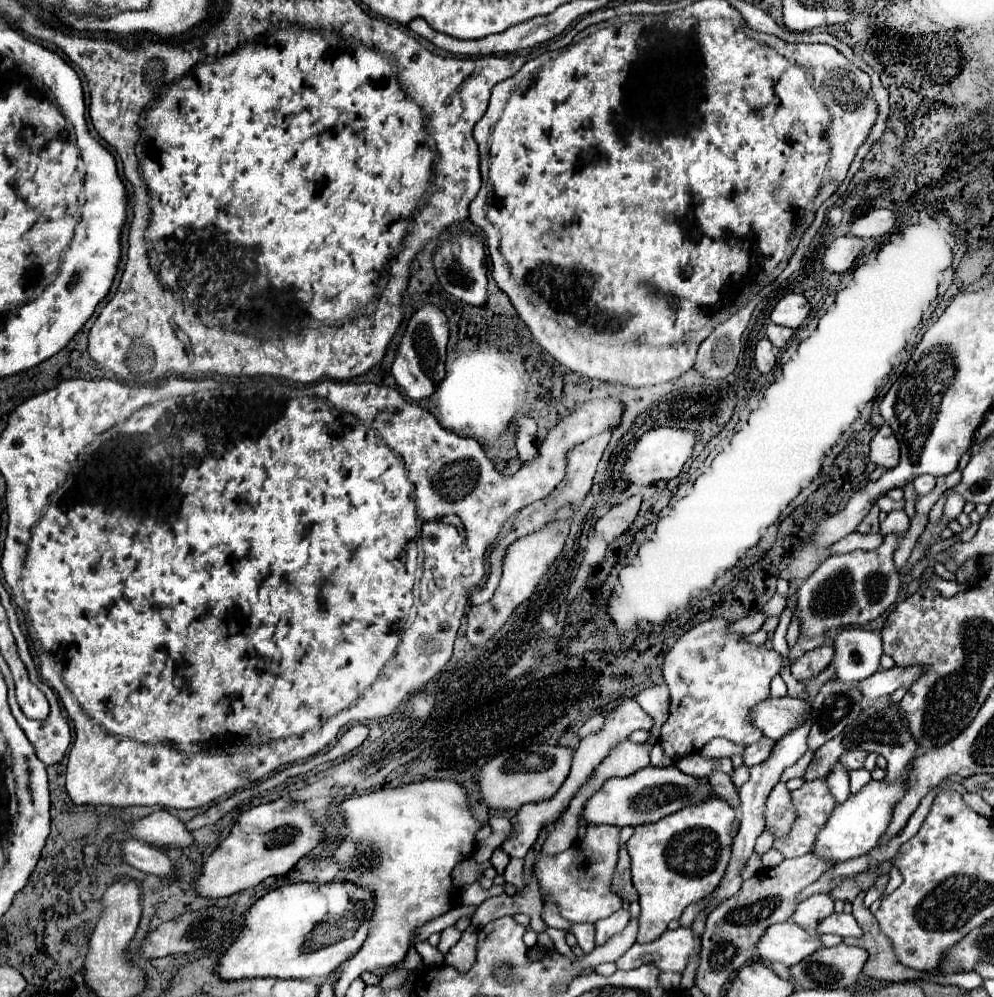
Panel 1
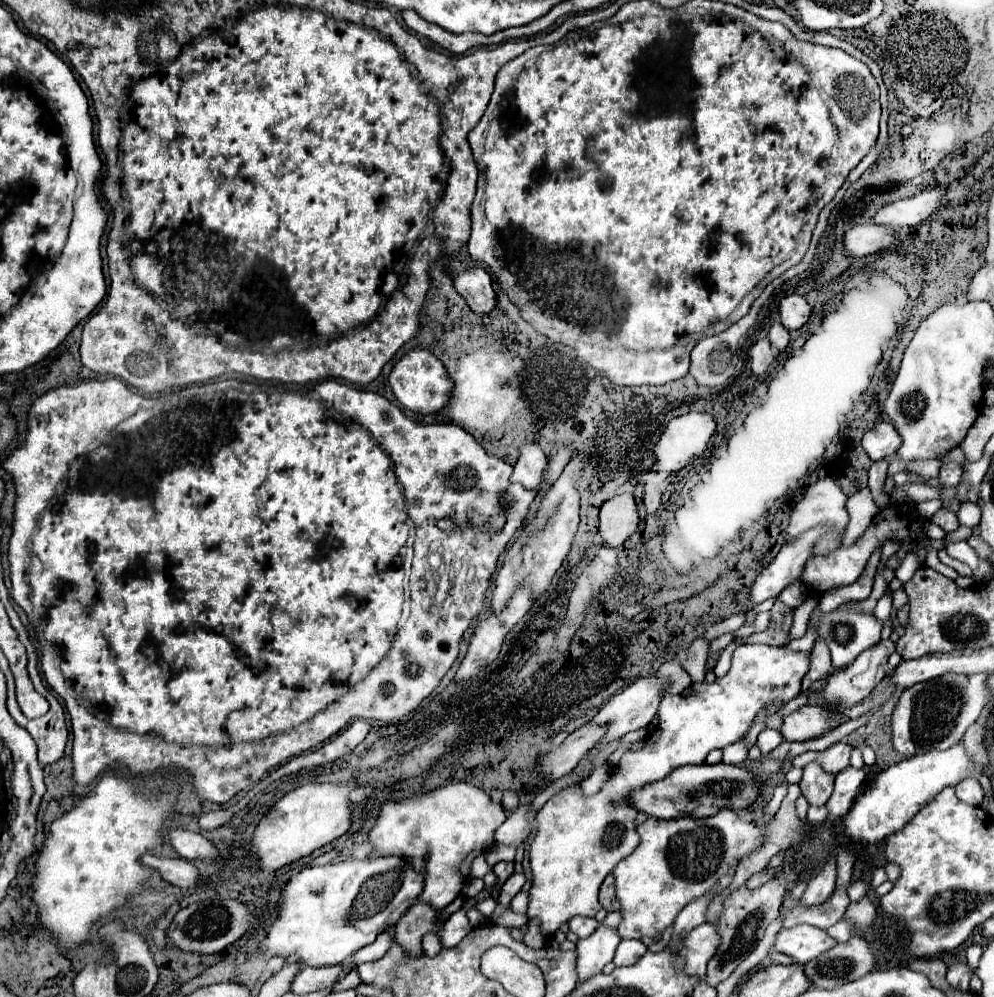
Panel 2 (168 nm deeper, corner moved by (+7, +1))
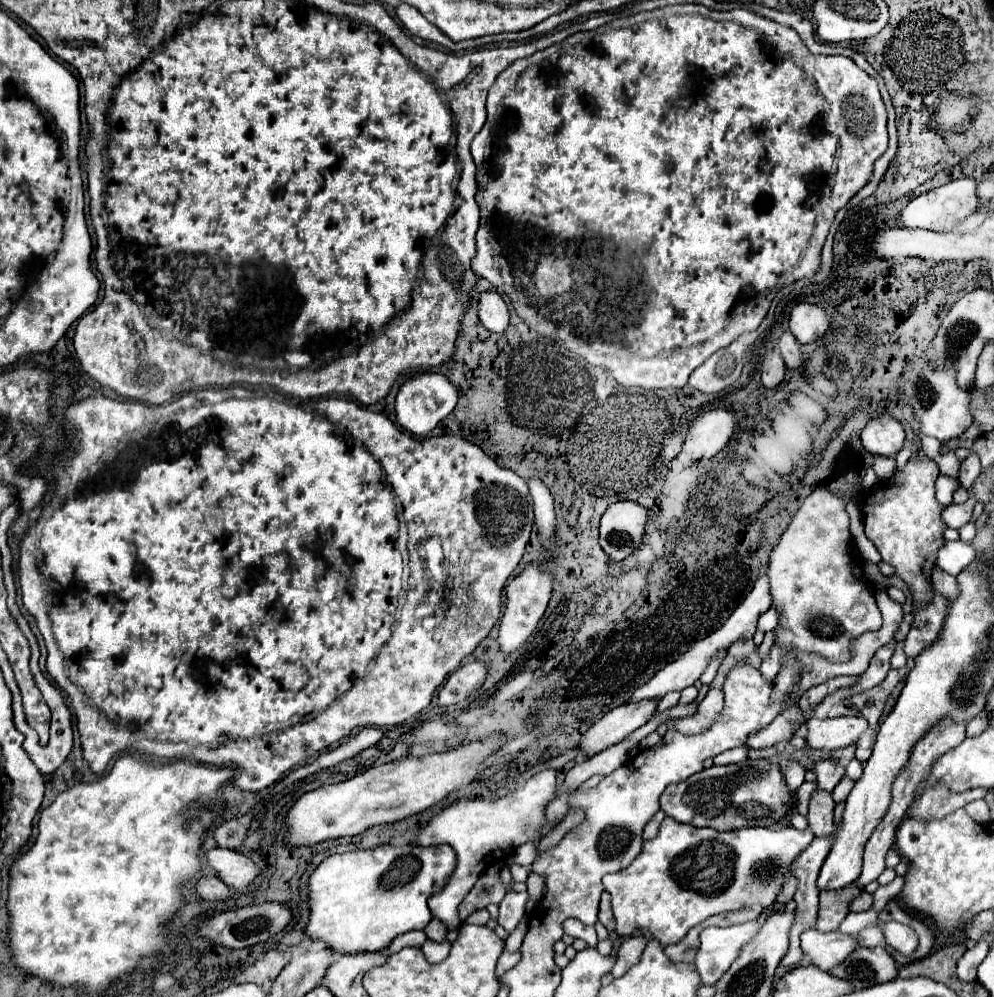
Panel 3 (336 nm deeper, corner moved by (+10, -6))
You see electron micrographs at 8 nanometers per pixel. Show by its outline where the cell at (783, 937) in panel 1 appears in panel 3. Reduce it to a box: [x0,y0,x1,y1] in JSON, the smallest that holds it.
[801,928,857,970]

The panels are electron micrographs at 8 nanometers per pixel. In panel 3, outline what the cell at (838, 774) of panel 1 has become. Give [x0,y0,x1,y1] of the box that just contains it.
[603,818,813,948]

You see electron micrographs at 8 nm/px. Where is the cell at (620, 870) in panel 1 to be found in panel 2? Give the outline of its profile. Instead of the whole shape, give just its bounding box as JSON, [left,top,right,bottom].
[600,875,620,913]

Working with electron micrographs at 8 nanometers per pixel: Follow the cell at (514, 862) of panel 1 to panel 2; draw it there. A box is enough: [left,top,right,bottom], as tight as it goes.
[498,873,526,909]

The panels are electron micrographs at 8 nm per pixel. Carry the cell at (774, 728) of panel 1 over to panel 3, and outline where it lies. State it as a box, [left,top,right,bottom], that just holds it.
[807,718,867,750]

